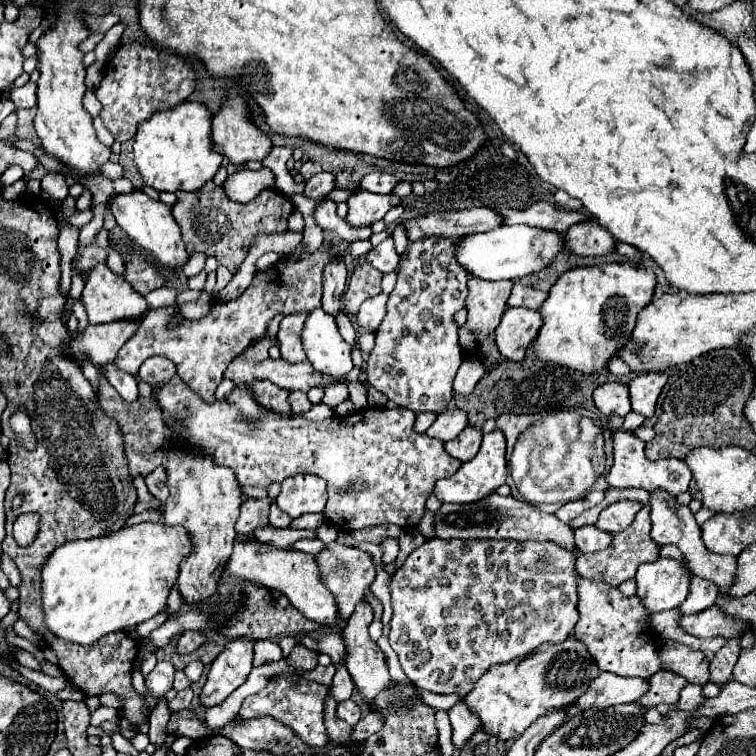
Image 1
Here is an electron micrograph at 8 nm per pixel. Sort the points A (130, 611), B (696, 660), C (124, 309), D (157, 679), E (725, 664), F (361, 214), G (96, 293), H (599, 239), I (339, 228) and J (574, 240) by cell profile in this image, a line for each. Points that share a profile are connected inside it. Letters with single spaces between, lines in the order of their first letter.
A
B
C G
D
E
F
H J
I

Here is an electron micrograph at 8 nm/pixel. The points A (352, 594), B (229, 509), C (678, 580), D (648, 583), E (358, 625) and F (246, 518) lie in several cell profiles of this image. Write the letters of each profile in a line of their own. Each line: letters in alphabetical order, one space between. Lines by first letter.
A
B
C D
E
F

